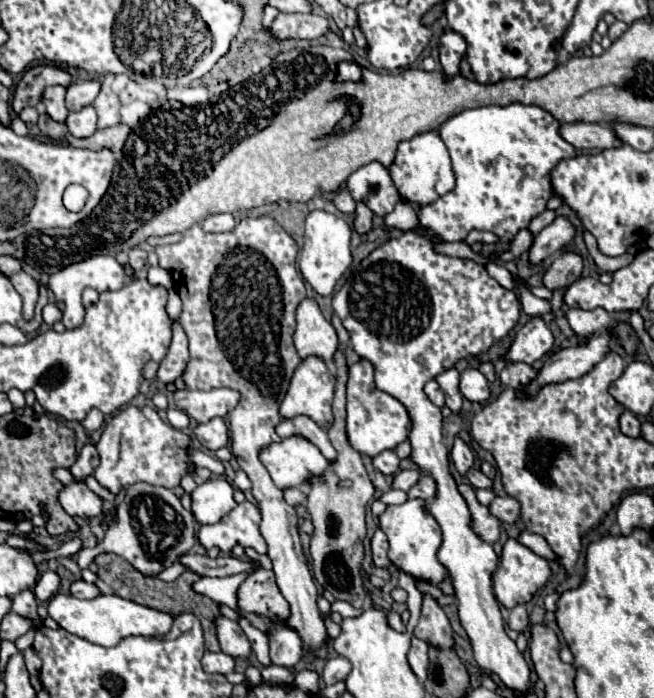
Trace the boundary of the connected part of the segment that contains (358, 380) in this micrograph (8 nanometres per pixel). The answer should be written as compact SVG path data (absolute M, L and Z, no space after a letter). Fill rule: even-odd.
M360 360L348 370L348 418L346 418L346 434L348 442L354 450L366 456L378 456L384 450L394 450L400 442L408 438L410 418L406 408L386 392L380 392L374 386L374 368L368 360Z

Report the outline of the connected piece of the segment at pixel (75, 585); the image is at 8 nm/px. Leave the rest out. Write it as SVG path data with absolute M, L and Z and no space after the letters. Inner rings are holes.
M76 580L76 582L72 582L72 586L70 586L70 594L76 596L76 598L94 598L94 596L98 596L100 592L98 592L96 584L88 584L88 582L84 582L84 580Z

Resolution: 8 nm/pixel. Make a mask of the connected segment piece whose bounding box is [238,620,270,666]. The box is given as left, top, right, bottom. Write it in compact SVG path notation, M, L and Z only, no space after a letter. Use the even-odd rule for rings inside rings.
M240 620L238 624L242 626L244 634L248 636L250 644L252 644L252 650L256 652L256 658L260 660L260 664L262 664L262 666L270 666L270 656L268 656L268 650L266 650L266 642L268 642L268 636L266 636L264 632L260 632L260 630L252 628L248 620Z

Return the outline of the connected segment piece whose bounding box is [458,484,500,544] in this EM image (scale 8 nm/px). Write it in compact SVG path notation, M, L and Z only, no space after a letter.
M460 484L458 486L460 494L464 496L470 512L472 512L472 528L474 532L478 532L478 536L482 536L482 540L486 540L488 544L494 544L500 536L500 520L494 518L486 506L482 506L476 500L474 488L470 484Z

